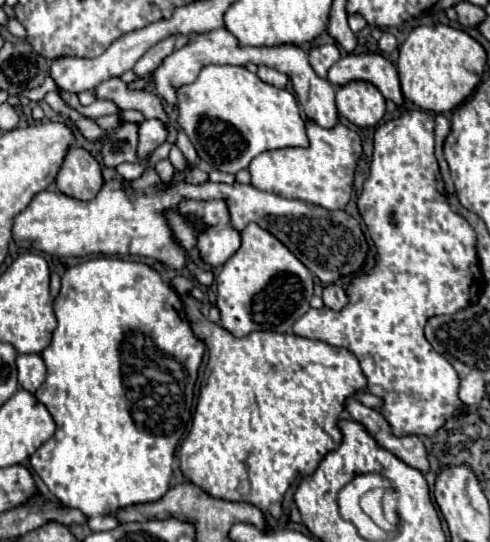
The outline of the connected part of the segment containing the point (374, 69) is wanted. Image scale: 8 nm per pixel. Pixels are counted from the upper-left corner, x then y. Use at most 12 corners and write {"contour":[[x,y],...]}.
{"contour":[[382,55],[340,57],[326,79],[334,87],[368,81],[404,103],[396,67]]}

